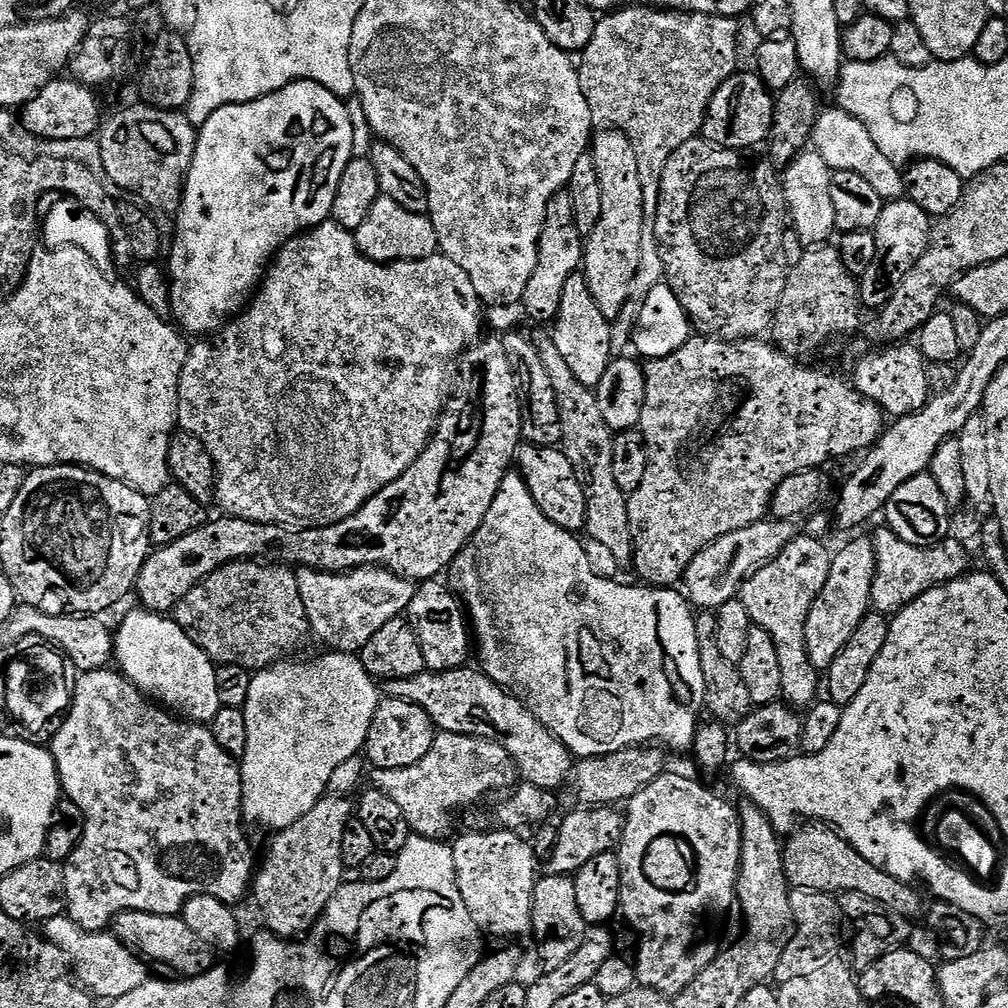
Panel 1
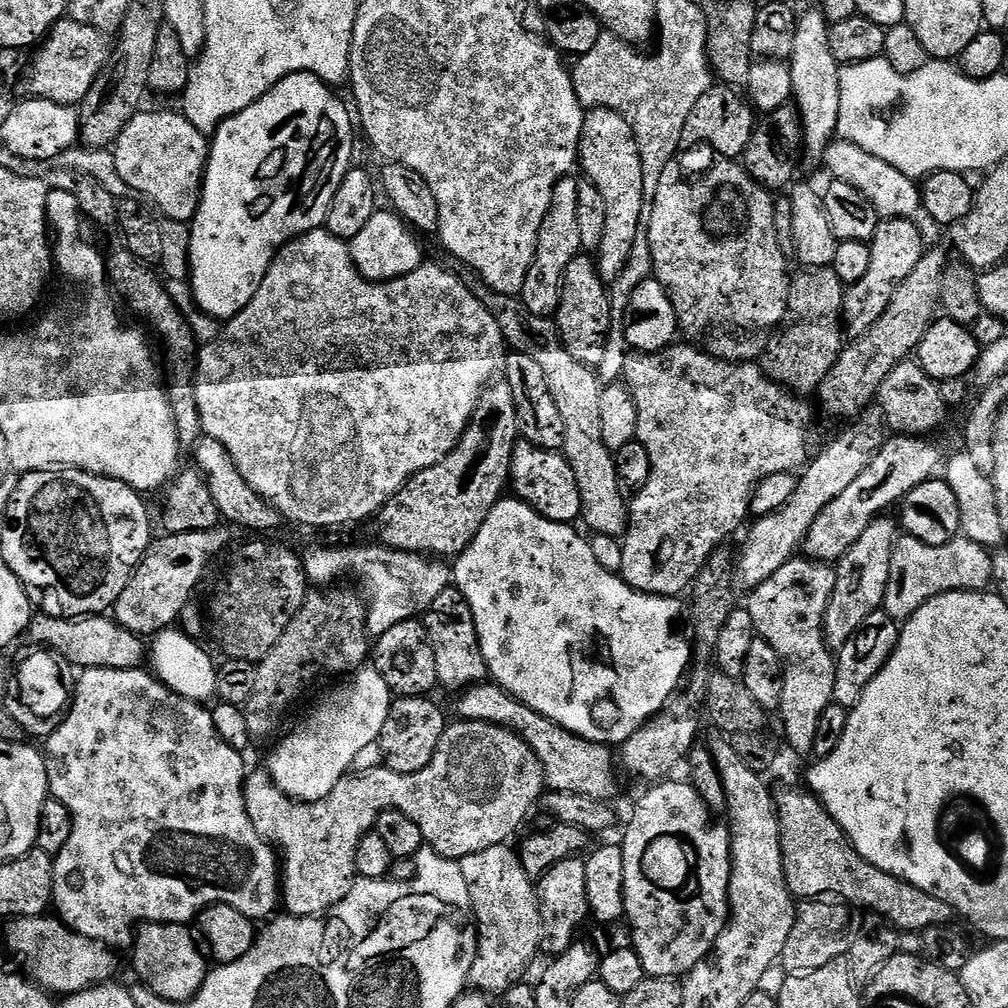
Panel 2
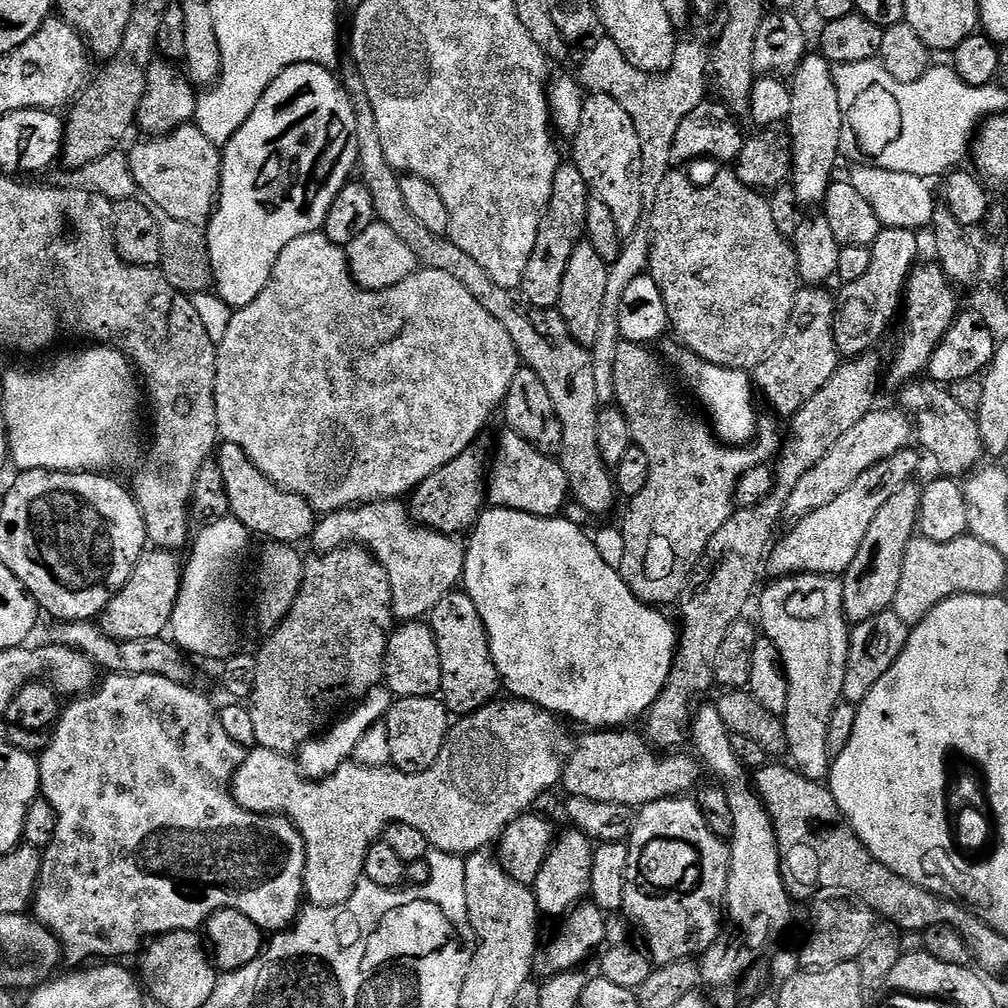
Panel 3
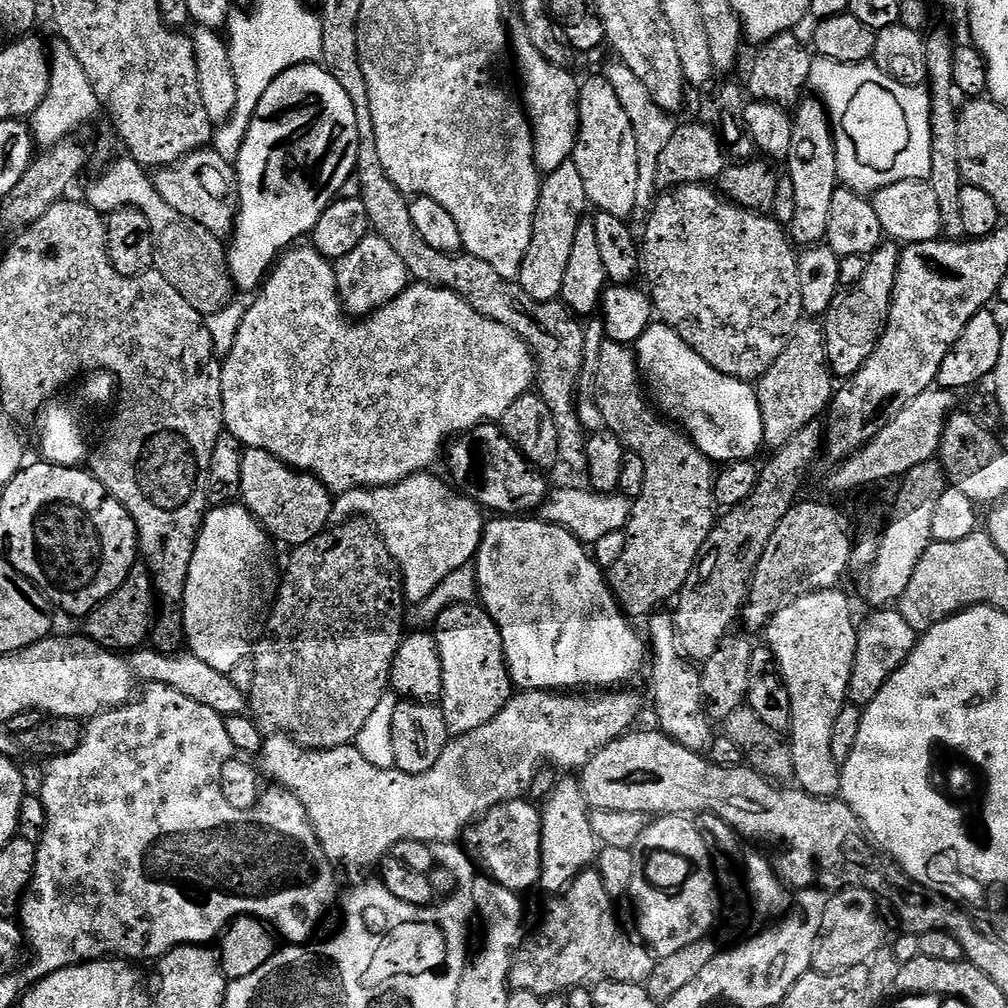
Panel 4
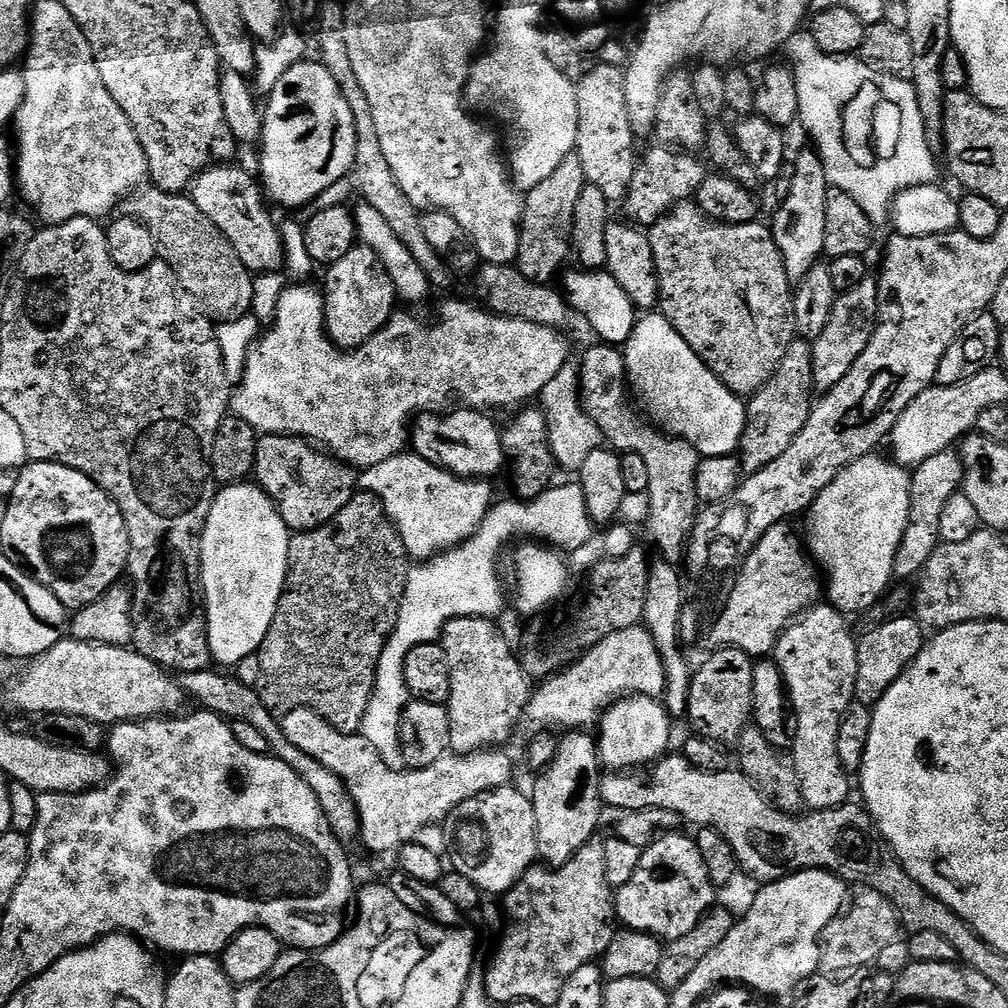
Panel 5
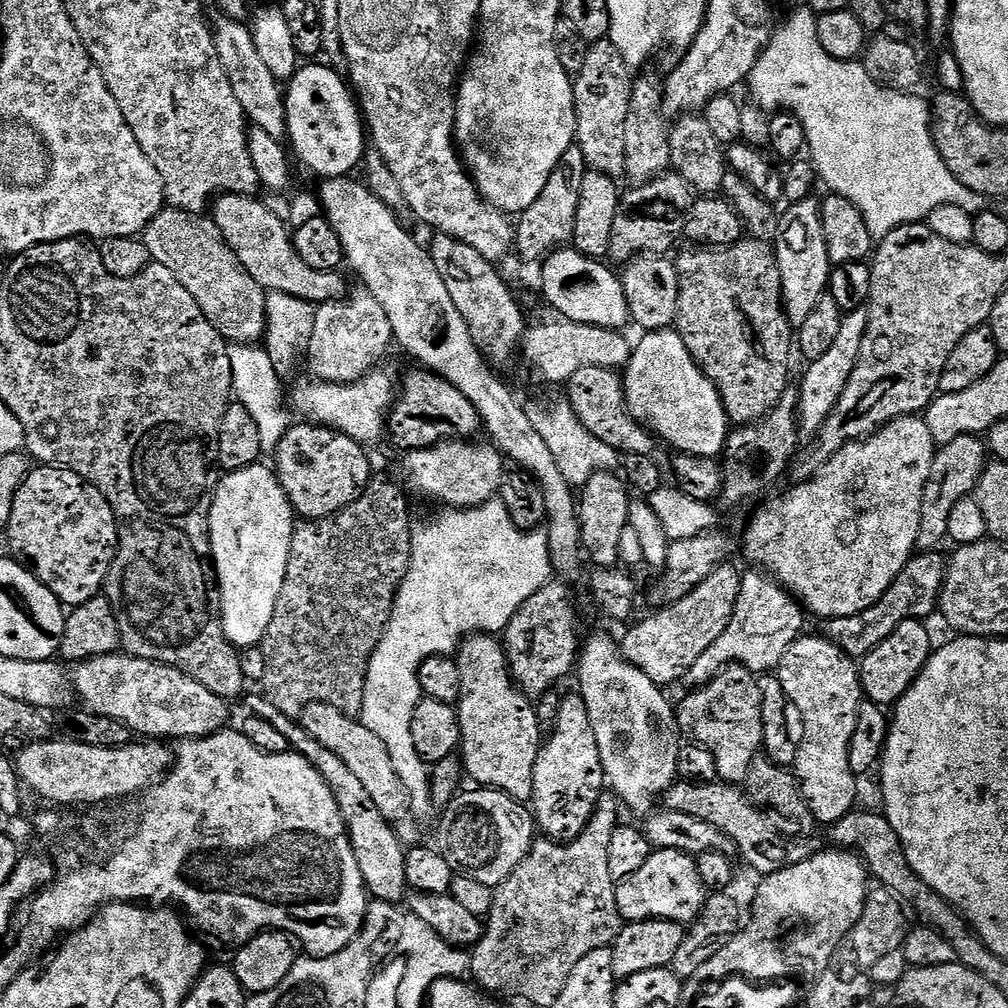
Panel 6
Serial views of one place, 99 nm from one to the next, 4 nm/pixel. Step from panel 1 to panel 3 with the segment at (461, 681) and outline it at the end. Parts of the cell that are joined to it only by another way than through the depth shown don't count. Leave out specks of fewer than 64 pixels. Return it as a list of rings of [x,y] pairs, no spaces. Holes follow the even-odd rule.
[[[592,730],[584,734],[588,736],[577,742],[572,757],[569,760],[567,757],[562,768],[562,788],[568,796],[618,802],[639,810],[645,804],[691,793],[701,783],[701,765],[691,755],[653,754],[643,735],[635,736],[628,731],[632,730]]]

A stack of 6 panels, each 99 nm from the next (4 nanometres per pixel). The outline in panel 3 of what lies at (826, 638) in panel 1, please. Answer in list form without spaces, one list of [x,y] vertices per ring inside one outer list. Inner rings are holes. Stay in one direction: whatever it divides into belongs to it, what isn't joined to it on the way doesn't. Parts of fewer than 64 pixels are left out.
[[[915,483],[902,486],[898,494],[883,504],[874,522],[870,522],[870,530],[866,530],[866,538],[862,538],[862,546],[858,546],[854,562],[850,562],[850,570],[844,572],[844,618],[849,625],[866,622],[866,618],[874,618],[874,614],[882,614],[892,607],[894,594],[898,594],[898,581],[902,578],[902,558],[906,558],[906,550],[917,535],[920,523],[922,492],[916,487]]]

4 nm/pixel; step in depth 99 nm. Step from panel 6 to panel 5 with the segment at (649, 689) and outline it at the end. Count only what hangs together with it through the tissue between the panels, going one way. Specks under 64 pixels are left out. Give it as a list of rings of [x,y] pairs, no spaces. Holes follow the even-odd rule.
[[[629,694],[615,701],[598,721],[601,765],[608,770],[631,770],[655,764],[671,749],[668,747],[672,744],[672,724],[673,717],[659,699]]]

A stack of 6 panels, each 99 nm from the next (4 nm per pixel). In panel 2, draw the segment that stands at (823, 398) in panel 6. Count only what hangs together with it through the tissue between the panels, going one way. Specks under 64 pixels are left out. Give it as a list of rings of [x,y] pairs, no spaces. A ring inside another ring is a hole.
[[[907,216],[881,219],[878,230],[870,241],[870,271],[867,272],[866,278],[862,278],[862,282],[851,285],[844,294],[842,320],[849,337],[865,336],[870,326],[874,326],[874,322],[878,322],[878,318],[886,314],[886,306],[890,306],[890,300],[894,298],[898,286],[902,286],[902,282],[910,278],[910,270],[914,270],[914,266],[918,266],[918,262],[923,258],[926,251],[924,232],[916,222]]]

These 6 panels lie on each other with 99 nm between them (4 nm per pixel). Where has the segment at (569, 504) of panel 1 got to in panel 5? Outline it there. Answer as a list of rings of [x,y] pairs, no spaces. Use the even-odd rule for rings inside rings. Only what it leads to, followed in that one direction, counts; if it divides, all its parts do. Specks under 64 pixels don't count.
[[[457,407],[447,414],[420,414],[415,417],[410,428],[410,448],[413,453],[426,462],[430,462],[439,468],[445,468],[447,472],[452,472],[455,476],[461,476],[463,480],[483,480],[491,481],[491,476],[496,476],[500,471],[505,471],[506,461],[504,459],[504,447],[500,441],[501,429],[496,428],[496,424],[491,420],[489,413],[484,410],[474,408]]]

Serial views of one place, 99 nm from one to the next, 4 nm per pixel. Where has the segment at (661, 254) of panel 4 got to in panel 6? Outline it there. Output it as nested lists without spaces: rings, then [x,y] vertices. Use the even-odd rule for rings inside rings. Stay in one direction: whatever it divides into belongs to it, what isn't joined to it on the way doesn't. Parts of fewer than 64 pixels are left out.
[[[745,238],[739,240],[737,244],[727,246],[700,246],[696,252],[684,252],[680,257],[675,257],[677,274],[680,275],[680,293],[678,294],[678,308],[676,310],[675,331],[679,332],[682,342],[686,346],[686,350],[690,350],[690,354],[694,358],[694,362],[706,374],[706,378],[710,378],[710,382],[714,382],[714,386],[718,390],[718,394],[724,403],[724,409],[728,415],[729,421],[733,425],[741,426],[744,424],[753,424],[758,418],[762,418],[770,410],[774,410],[774,406],[780,403],[782,394],[790,387],[788,380],[788,359],[791,358],[792,352],[794,356],[794,328],[788,323],[788,316],[784,313],[784,299],[782,298],[782,282],[778,274],[778,266],[776,265],[776,254],[772,244],[763,244],[760,240]]]

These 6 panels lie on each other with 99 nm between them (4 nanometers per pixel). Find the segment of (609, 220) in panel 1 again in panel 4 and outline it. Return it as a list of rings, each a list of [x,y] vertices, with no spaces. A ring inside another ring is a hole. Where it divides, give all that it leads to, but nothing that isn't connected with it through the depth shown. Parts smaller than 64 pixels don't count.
[[[596,74],[581,83],[580,127],[571,163],[578,166],[582,182],[586,182],[588,203],[596,212],[614,214],[614,218],[628,220],[638,198],[638,138],[634,138],[634,126],[622,110],[614,86],[603,75]]]

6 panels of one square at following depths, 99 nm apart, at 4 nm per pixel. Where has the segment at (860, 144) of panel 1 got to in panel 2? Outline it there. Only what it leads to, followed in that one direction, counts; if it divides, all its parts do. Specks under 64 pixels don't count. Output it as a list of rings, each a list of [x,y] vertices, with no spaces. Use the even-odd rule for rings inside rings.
[[[840,138],[828,147],[824,156],[828,162],[828,168],[835,179],[845,180],[850,186],[862,190],[866,198],[884,218],[895,218],[898,216],[915,217],[922,208],[922,188],[917,181],[911,180],[902,170],[894,170],[890,162],[878,158],[862,146],[853,143],[850,139]]]

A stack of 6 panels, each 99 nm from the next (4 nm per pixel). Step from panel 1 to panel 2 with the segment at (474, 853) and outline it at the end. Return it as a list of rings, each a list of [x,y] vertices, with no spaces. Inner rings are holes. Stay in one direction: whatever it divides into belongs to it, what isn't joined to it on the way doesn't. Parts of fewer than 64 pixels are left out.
[[[508,844],[490,846],[478,854],[470,854],[459,861],[462,878],[466,878],[466,890],[470,890],[470,902],[478,925],[478,955],[468,975],[469,985],[485,994],[503,994],[521,979],[528,963],[541,951],[544,925],[540,915],[540,898],[533,877],[526,874],[515,847]]]

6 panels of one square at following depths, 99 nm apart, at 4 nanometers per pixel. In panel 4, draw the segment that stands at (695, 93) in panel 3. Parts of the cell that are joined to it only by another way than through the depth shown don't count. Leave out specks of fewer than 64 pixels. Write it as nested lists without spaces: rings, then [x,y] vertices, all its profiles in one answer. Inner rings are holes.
[[[613,62],[608,69],[603,69],[602,75],[610,82],[610,86],[614,86],[614,94],[618,94],[618,102],[622,102],[622,110],[626,110],[626,115],[630,117],[630,126],[634,126],[634,138],[638,138],[638,198],[634,202],[630,220],[633,225],[640,226],[652,215],[652,205],[658,199],[658,158],[662,155],[666,142],[670,142],[670,134],[674,134],[677,121],[669,113],[662,111],[654,98],[650,98],[650,90],[642,86],[634,70]]]

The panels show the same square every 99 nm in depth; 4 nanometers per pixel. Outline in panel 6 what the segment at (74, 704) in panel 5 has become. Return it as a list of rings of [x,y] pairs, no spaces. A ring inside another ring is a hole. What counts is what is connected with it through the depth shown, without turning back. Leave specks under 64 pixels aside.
[[[113,654],[79,661],[73,668],[76,669],[70,672],[70,684],[75,695],[76,692],[80,695],[84,703],[81,705],[95,716],[121,720],[129,733],[140,735],[137,737],[171,742],[201,740],[203,736],[212,736],[225,727],[224,699],[169,664]]]

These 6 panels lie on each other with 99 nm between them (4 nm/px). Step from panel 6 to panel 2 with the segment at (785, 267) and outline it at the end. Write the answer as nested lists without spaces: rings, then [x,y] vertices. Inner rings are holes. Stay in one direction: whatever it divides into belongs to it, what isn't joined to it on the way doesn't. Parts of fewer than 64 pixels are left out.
[[[823,11],[808,12],[799,17],[796,46],[790,57],[794,74],[794,102],[804,122],[804,146],[807,155],[823,157],[838,136],[838,110],[842,110],[840,63],[831,49],[831,31]]]

